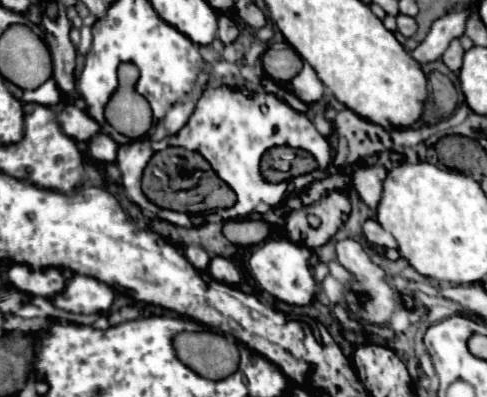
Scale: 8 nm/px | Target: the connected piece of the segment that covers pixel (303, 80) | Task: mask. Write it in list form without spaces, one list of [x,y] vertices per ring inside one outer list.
[[[307,62],[303,64],[301,72],[291,80],[291,90],[305,104],[315,104],[323,96],[323,84]]]

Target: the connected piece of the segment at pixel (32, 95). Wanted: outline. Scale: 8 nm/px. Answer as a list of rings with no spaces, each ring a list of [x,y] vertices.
[[[49,78],[35,90],[25,90],[23,92],[23,102],[37,102],[37,104],[47,104],[47,106],[57,106],[61,100],[61,90],[55,82],[55,78]]]

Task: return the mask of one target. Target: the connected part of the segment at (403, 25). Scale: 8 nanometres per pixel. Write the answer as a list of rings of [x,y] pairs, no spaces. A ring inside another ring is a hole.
[[[399,14],[396,17],[396,22],[397,30],[407,38],[412,37],[417,31],[417,23],[413,17]]]

